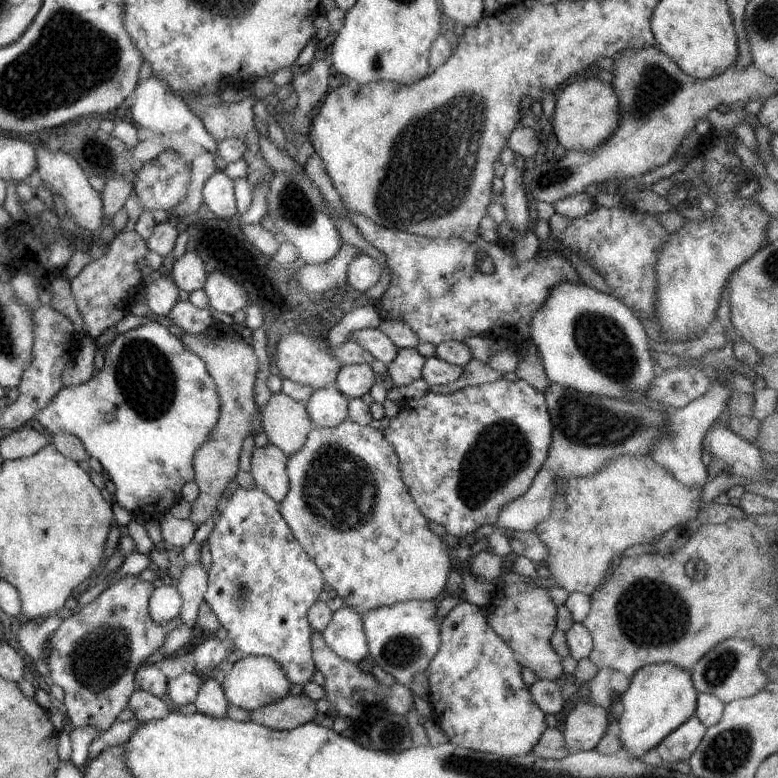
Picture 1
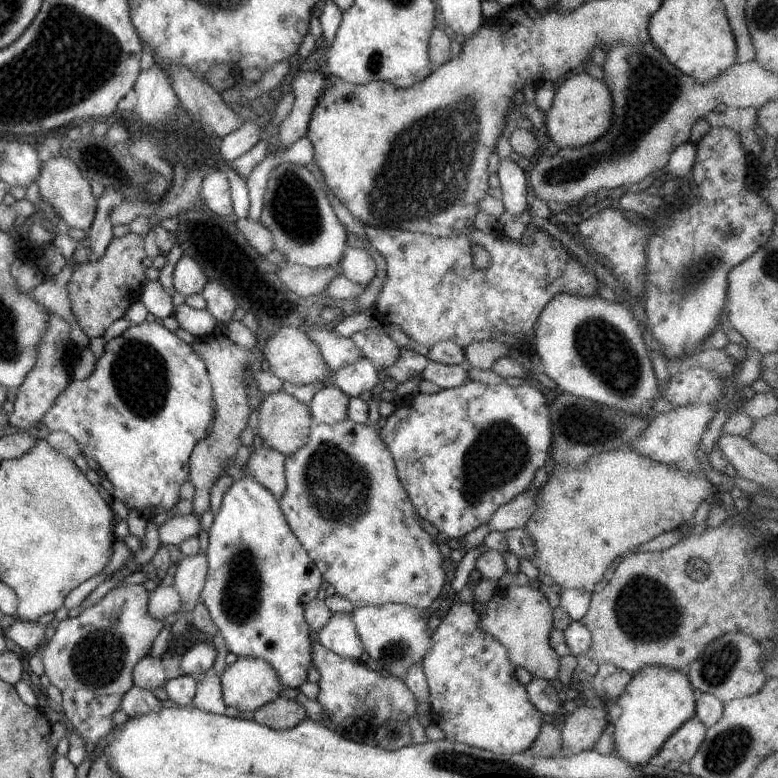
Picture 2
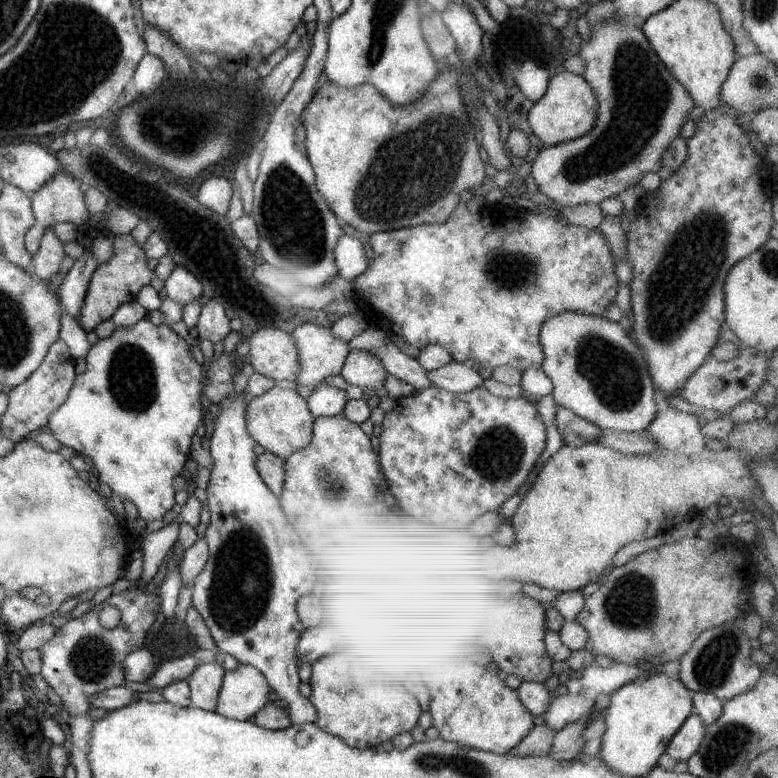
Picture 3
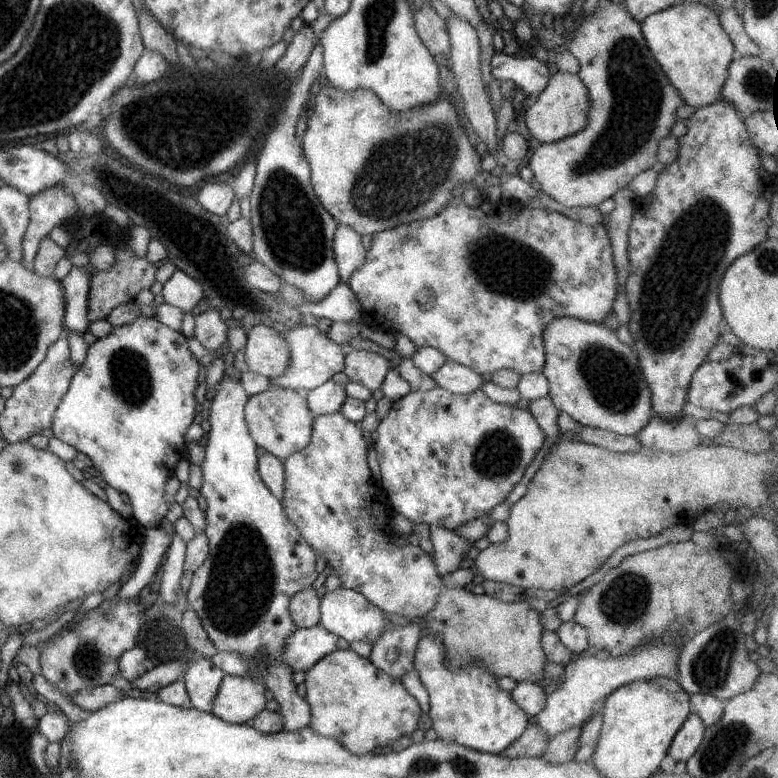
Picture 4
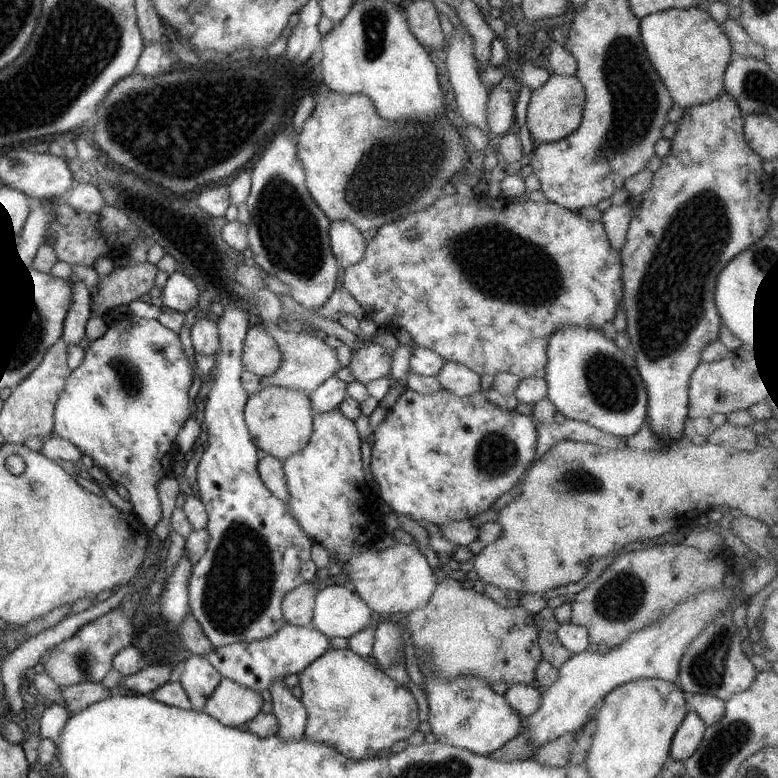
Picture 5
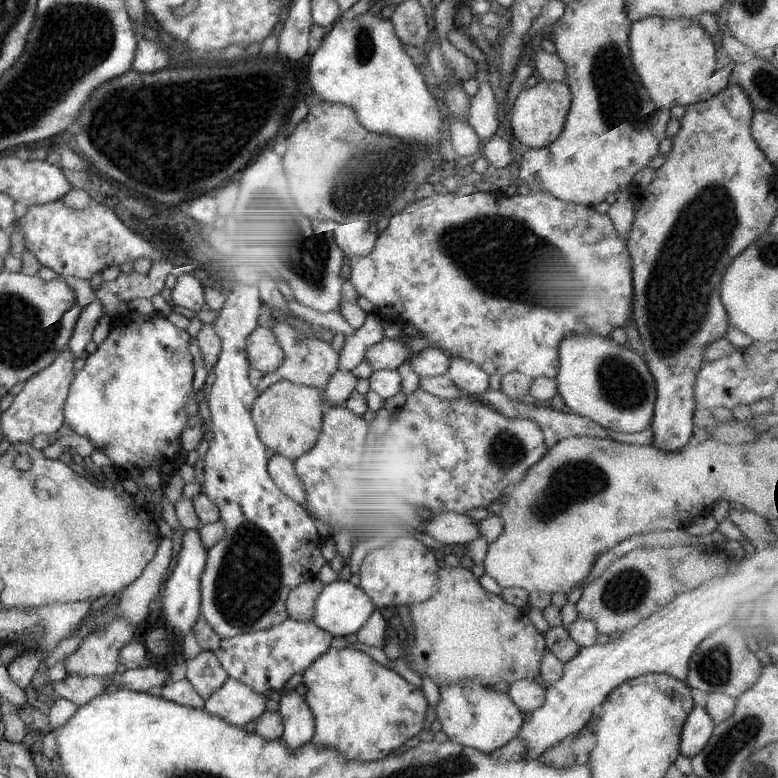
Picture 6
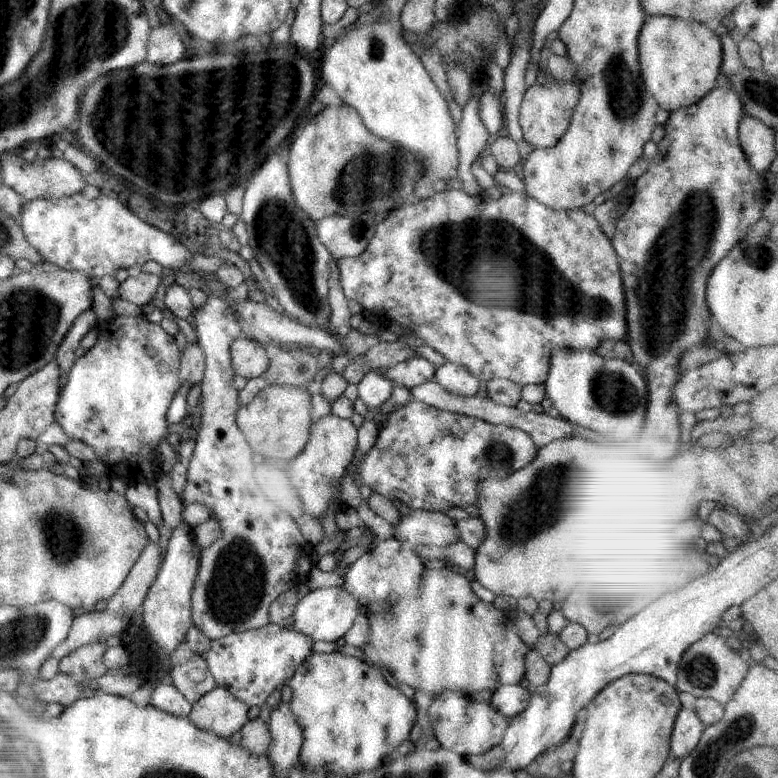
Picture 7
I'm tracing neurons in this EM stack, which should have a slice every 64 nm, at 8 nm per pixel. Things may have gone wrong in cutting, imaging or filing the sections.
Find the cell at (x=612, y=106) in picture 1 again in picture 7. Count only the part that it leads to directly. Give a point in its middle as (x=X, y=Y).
(x=545, y=112)

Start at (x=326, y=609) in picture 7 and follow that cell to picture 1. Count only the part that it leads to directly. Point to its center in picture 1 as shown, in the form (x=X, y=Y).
(x=401, y=638)

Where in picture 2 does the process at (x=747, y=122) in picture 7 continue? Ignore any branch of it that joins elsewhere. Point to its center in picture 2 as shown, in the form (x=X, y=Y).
(x=776, y=118)

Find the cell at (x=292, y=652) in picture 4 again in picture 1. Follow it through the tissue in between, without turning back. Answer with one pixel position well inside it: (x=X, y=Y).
(x=344, y=633)

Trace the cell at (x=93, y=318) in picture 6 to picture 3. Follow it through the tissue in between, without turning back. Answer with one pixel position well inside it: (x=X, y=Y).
(x=75, y=284)

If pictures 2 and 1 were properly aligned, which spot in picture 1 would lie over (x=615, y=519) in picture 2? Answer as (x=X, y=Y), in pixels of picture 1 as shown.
(x=615, y=519)

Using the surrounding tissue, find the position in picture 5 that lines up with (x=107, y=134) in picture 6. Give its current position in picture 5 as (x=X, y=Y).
(x=117, y=130)

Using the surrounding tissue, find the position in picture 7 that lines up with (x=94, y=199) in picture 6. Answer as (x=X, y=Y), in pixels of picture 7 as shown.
(x=104, y=195)

